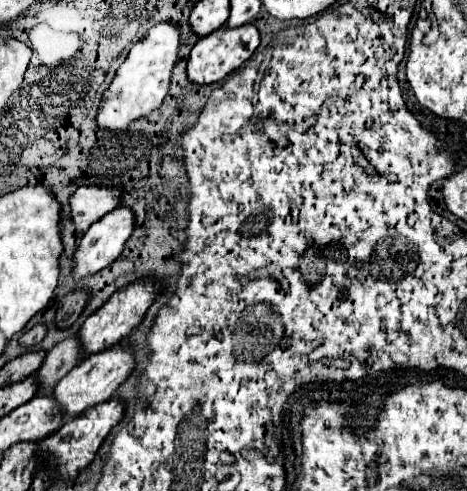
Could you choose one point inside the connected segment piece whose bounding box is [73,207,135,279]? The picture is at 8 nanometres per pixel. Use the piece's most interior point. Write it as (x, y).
(103, 243)

